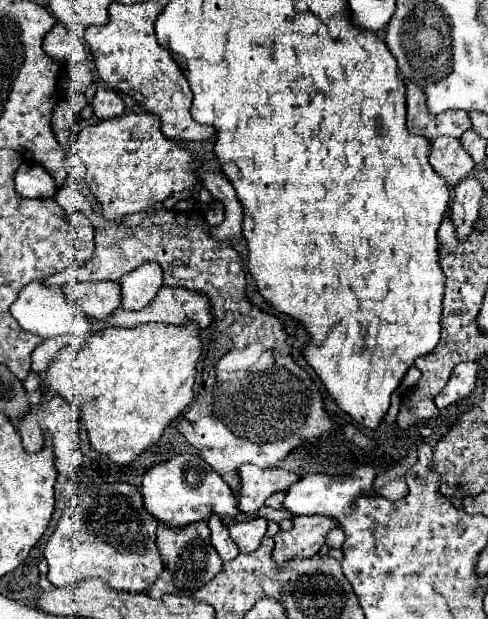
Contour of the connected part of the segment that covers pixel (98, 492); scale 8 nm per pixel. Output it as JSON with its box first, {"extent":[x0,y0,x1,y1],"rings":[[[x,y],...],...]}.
{"extent":[44,483,162,593],"rings":[[[104,483],[104,485],[94,485],[88,487],[86,493],[78,495],[74,505],[70,505],[52,533],[44,557],[48,561],[48,581],[54,587],[76,587],[82,579],[88,577],[98,577],[102,579],[110,589],[118,593],[146,593],[154,579],[162,573],[162,559],[160,551],[156,549],[156,527],[158,521],[146,513],[142,495],[138,489],[130,483]]]}

